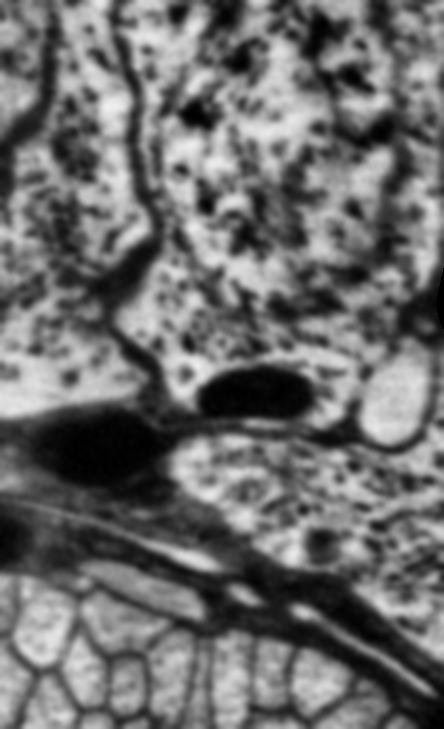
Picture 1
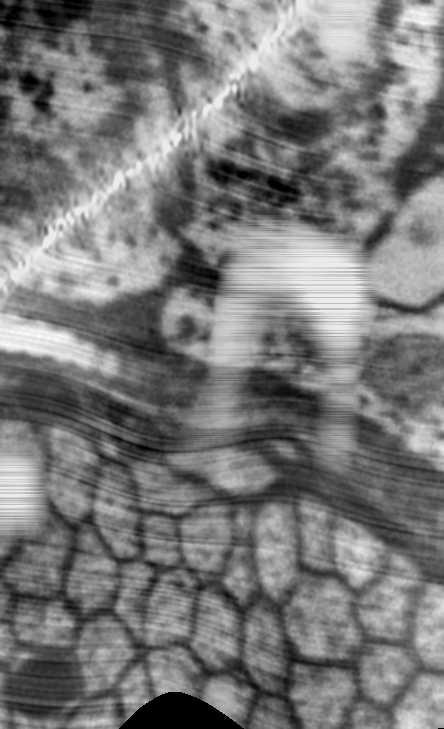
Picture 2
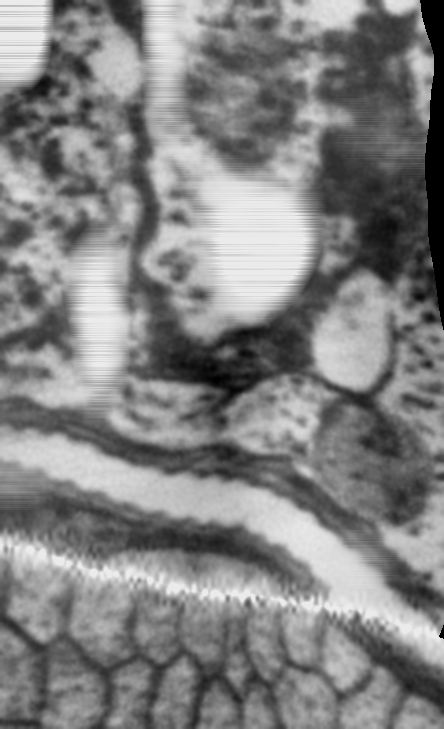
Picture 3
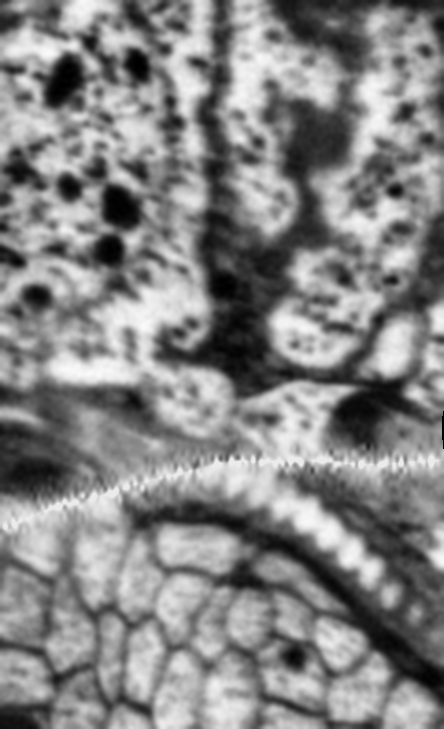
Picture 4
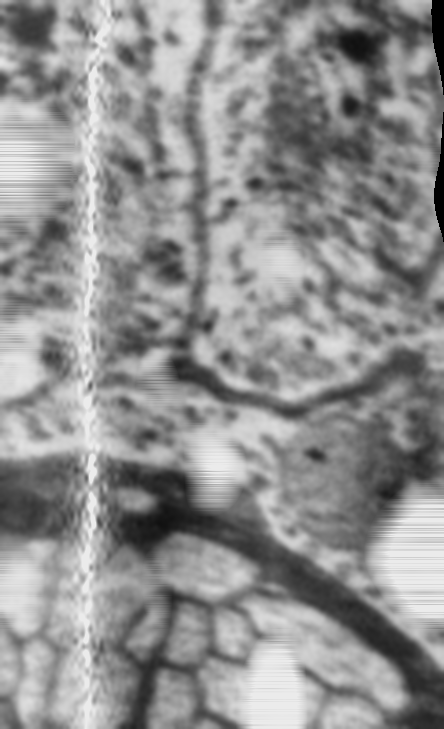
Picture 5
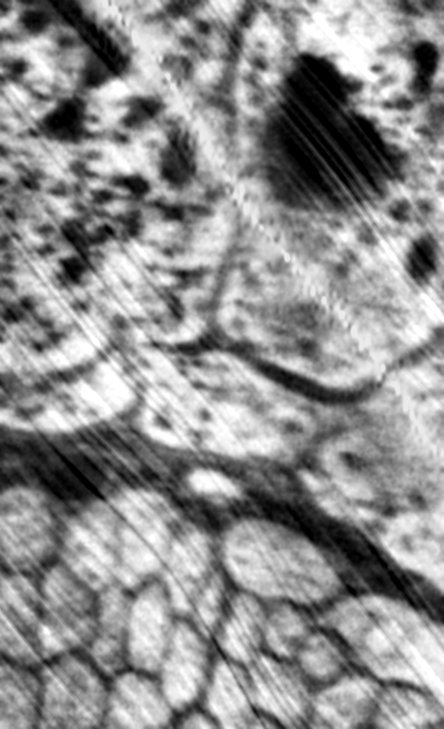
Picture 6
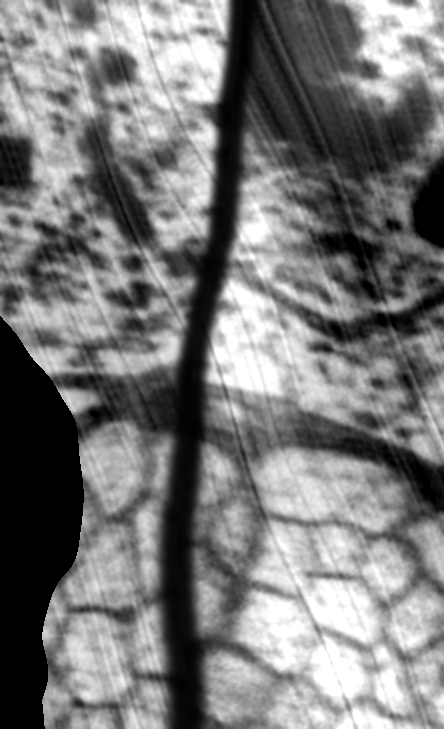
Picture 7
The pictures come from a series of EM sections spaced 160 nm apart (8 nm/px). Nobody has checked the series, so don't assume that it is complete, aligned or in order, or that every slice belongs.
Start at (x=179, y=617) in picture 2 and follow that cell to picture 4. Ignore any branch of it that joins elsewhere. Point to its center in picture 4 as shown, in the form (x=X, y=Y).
(x=147, y=648)

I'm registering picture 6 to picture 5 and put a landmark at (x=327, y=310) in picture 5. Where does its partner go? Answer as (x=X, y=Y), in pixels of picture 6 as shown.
(x=358, y=286)

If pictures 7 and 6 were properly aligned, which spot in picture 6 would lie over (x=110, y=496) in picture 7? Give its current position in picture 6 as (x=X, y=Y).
(x=19, y=552)

